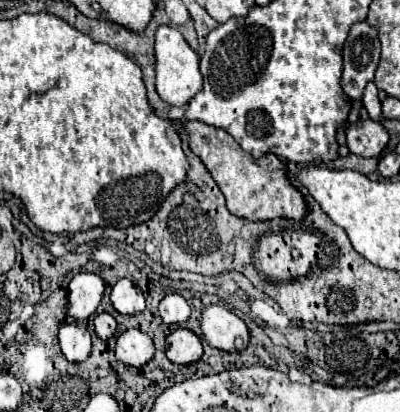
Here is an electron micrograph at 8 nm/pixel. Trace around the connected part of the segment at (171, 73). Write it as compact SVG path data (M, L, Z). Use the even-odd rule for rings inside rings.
M160 26L156 32L156 90L170 106L184 106L202 90L198 54L188 46L184 36L172 26Z

